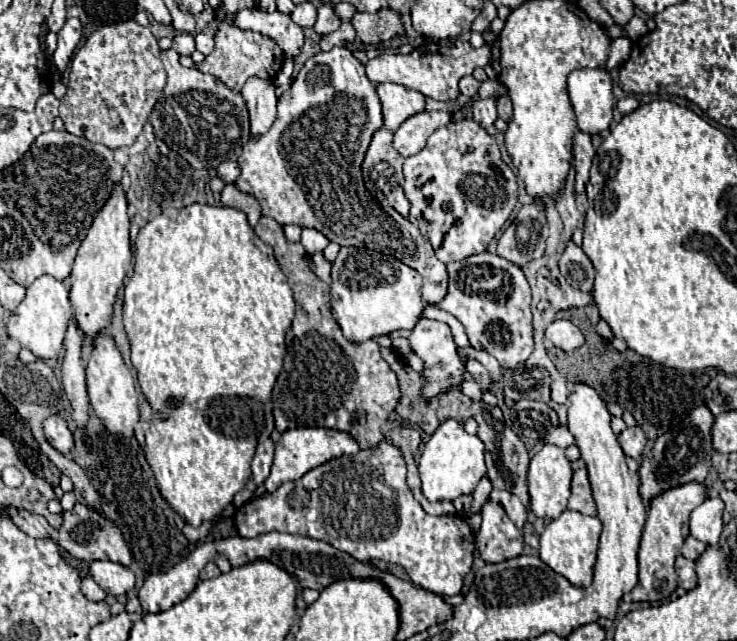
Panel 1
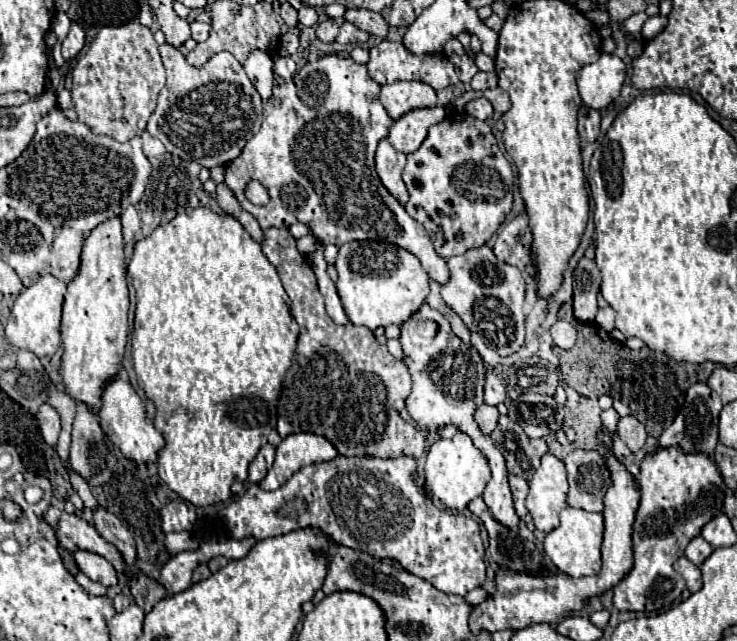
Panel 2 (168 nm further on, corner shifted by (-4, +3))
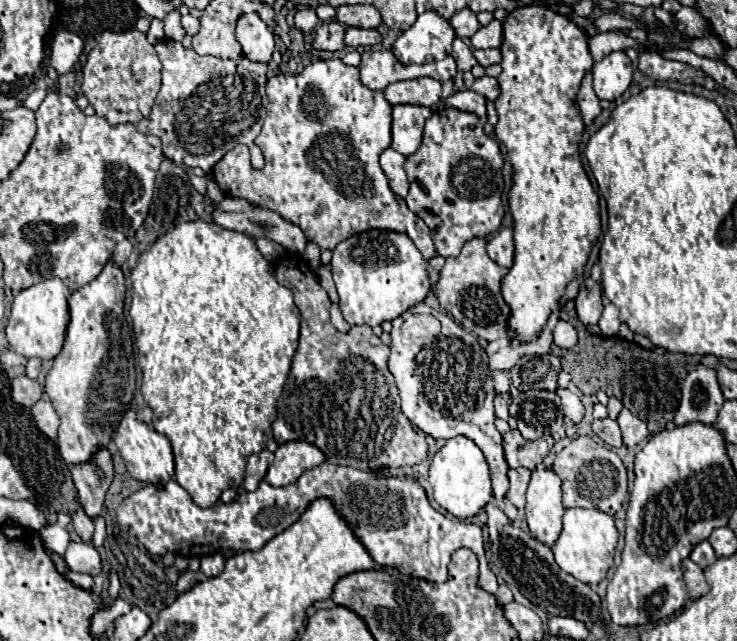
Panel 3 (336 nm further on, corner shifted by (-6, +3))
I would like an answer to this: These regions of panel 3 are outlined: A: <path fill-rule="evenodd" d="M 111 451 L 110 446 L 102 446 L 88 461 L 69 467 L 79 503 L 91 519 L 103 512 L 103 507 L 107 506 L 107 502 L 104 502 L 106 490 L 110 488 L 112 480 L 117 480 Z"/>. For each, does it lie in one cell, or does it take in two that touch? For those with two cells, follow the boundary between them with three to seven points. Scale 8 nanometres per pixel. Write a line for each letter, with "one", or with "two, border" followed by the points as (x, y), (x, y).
A: one

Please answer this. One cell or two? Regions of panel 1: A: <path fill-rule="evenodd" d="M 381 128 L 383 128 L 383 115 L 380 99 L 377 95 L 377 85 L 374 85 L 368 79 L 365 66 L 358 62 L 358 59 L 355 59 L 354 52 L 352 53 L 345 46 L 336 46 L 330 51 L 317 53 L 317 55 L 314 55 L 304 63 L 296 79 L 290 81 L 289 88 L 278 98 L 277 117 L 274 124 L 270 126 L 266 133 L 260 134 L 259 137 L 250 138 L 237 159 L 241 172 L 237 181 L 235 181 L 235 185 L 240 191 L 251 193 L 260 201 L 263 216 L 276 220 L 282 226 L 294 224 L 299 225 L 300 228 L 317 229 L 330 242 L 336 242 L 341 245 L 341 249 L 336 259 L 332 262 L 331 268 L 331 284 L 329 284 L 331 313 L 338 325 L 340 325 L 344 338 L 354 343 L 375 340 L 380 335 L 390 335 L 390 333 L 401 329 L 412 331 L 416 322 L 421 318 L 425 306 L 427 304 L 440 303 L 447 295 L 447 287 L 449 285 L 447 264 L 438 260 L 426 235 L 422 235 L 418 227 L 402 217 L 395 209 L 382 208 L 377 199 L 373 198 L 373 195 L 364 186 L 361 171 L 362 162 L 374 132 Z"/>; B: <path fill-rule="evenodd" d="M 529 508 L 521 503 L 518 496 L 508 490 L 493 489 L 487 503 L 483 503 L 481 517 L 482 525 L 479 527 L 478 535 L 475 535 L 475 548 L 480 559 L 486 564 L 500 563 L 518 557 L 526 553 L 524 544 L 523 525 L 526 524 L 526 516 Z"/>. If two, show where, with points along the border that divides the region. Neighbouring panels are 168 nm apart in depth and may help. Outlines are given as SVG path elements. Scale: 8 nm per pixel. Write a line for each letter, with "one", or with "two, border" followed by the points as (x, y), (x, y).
A: two, border (341, 246), (365, 246), (379, 250), (413, 268), (421, 277), (421, 299), (426, 304)
B: two, border (488, 501), (499, 504), (505, 515), (520, 530)

